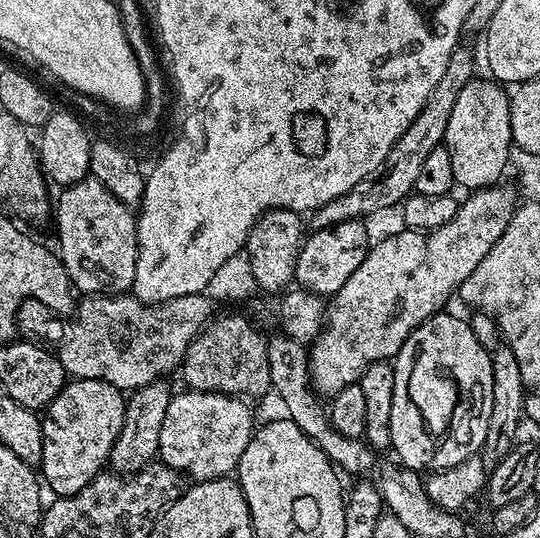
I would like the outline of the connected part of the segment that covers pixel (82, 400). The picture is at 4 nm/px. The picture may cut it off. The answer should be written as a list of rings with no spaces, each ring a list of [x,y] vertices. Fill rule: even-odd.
[[[85,378],[65,381],[56,399],[46,407],[40,423],[44,439],[38,470],[53,495],[74,496],[74,492],[82,492],[105,469],[118,432],[122,432],[125,401],[121,390],[108,382]]]

